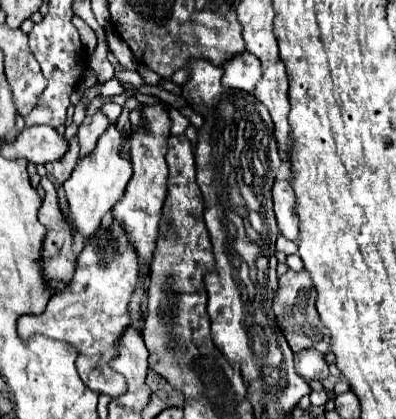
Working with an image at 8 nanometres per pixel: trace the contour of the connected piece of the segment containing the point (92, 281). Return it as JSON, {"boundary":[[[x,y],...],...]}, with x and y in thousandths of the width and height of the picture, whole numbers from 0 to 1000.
{"boundary":[[[285,523],[275,547],[250,547],[230,561],[194,613],[194,642],[169,690],[144,695],[109,747],[58,752],[48,761],[48,800],[68,809],[83,795],[109,795],[129,809],[169,814],[199,838],[194,885],[215,919],[245,938],[301,947],[321,924],[311,900],[275,866],[295,852],[295,823],[316,785],[331,776],[326,718],[346,685],[351,623],[341,589],[326,580],[311,532]]]}

